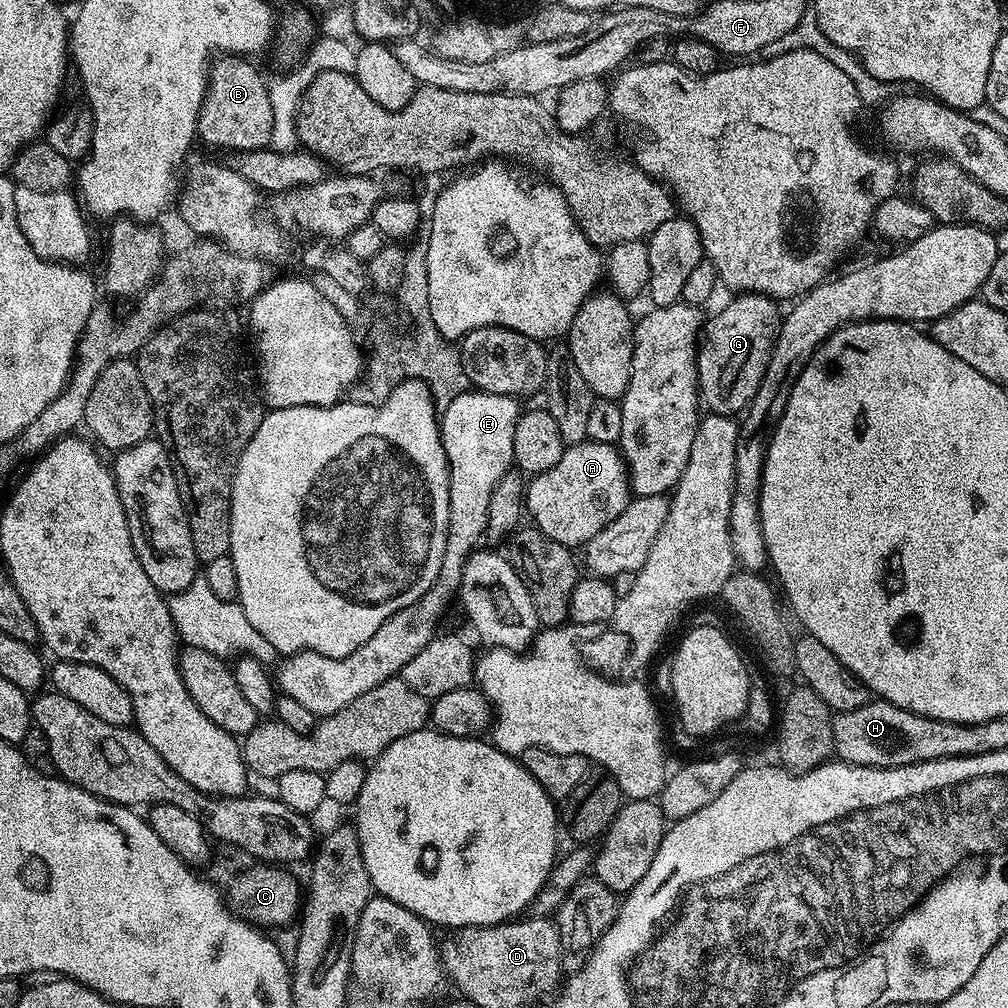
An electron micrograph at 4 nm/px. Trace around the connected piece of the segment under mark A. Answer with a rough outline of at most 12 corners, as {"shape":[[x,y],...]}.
{"shape":[[567,445],[526,484],[546,538],[584,546],[629,499],[619,447]]}

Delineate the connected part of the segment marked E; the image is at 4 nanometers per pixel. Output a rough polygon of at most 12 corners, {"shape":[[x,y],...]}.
{"shape":[[514,396],[438,416],[450,522],[440,573],[354,654],[294,652],[274,680],[317,718],[399,677],[437,635],[513,467]]}

